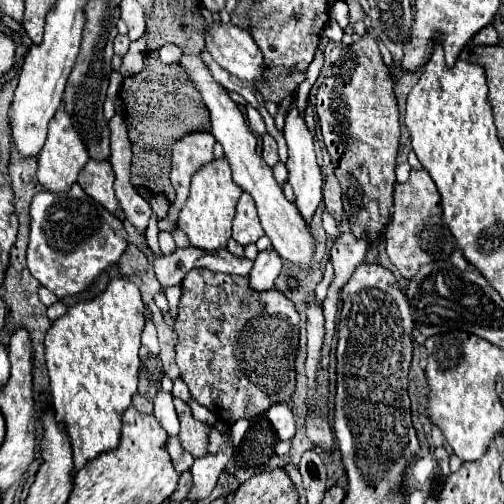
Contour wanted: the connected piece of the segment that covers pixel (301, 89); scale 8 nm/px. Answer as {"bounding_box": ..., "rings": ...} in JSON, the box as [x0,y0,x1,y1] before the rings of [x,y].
{"bounding_box":[296,71,308,113],"rings":[[[306,71],[306,79],[302,81],[302,85],[298,85],[296,95],[298,95],[298,107],[300,107],[300,113],[304,113],[306,107],[308,107],[308,71]]]}

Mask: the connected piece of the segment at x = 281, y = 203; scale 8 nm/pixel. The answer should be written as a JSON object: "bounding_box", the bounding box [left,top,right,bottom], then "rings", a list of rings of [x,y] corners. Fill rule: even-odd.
{"bounding_box":[180,51,314,273],"rings":[[[184,51],[182,57],[180,57],[180,67],[186,71],[192,85],[200,91],[202,101],[206,103],[206,107],[210,111],[210,131],[216,137],[216,141],[224,147],[224,157],[228,157],[228,163],[230,163],[230,169],[232,169],[232,179],[242,191],[246,191],[254,197],[256,207],[258,207],[260,223],[264,227],[264,233],[270,237],[270,241],[274,245],[274,251],[278,251],[278,255],[282,259],[292,261],[304,273],[308,273],[310,271],[310,261],[312,261],[312,255],[314,255],[312,233],[306,227],[302,215],[298,213],[296,205],[290,203],[284,197],[282,187],[276,183],[276,179],[272,175],[272,169],[256,153],[256,135],[248,127],[248,121],[242,115],[240,107],[230,99],[228,91],[212,77],[212,73],[210,73],[208,65],[202,61],[200,53],[186,53]]]}

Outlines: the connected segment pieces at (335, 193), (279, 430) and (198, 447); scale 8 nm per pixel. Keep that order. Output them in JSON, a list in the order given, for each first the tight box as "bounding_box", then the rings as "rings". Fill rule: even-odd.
[{"bounding_box":[322,175,342,223],"rings":[[[328,175],[324,179],[322,195],[324,195],[324,205],[326,205],[328,213],[340,223],[342,221],[342,199],[340,199],[340,185],[334,175]]]},{"bounding_box":[266,403,296,441],"rings":[[[278,403],[278,405],[272,405],[268,411],[266,411],[266,417],[270,419],[270,423],[274,425],[274,431],[278,435],[278,439],[282,441],[290,441],[296,433],[296,423],[294,423],[294,415],[288,407],[288,403]]]},{"bounding_box":[174,399,210,457],"rings":[[[174,399],[176,413],[180,419],[180,445],[184,451],[192,453],[194,457],[204,457],[208,453],[208,433],[210,427],[206,423],[200,423],[192,417],[190,407],[182,399]]]}]

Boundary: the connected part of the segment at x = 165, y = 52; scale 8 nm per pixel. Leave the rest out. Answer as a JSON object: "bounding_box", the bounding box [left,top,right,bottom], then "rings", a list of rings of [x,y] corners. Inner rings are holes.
{"bounding_box":[162,43,182,63],"rings":[[[166,43],[166,45],[162,47],[162,61],[164,61],[164,63],[178,63],[176,59],[180,57],[180,53],[182,53],[182,49],[180,49],[178,45]]]}

